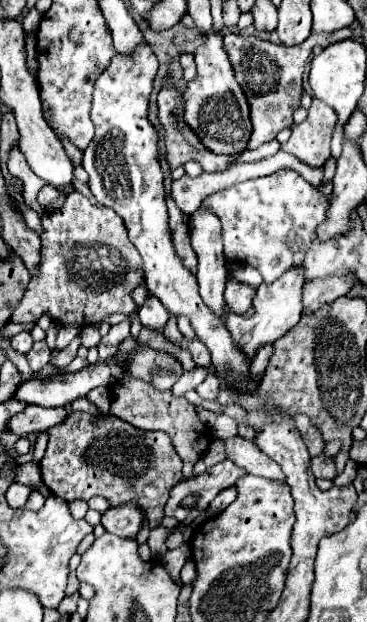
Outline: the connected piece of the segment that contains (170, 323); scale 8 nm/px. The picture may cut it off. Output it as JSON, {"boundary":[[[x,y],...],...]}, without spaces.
{"boundary":[[[169,313],[169,318],[168,321],[166,322],[163,334],[168,341],[172,342],[177,346],[180,346],[183,340],[183,335],[180,333],[178,329],[177,318],[175,315]]]}

